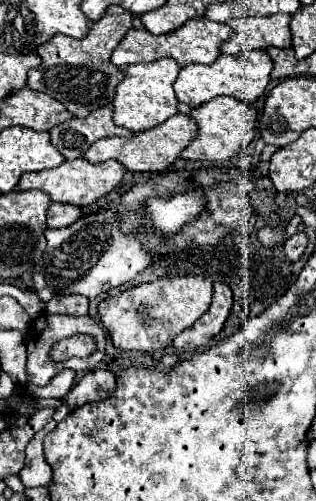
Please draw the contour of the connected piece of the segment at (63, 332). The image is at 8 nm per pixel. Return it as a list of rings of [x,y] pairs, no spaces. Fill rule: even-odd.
[[[42,313],[38,319],[34,319],[34,323],[30,325],[28,333],[26,333],[26,347],[28,347],[28,363],[26,363],[26,371],[28,371],[28,383],[32,385],[46,385],[50,383],[52,377],[56,377],[62,369],[70,367],[74,371],[90,371],[94,369],[102,357],[104,357],[104,349],[106,349],[106,333],[104,333],[104,327],[98,325],[92,317],[84,315],[84,317],[68,317],[68,315],[50,315],[50,313]],[[76,333],[90,333],[96,337],[98,341],[98,351],[86,359],[80,359],[80,357],[72,357],[64,363],[54,363],[50,357],[48,357],[48,351],[54,343],[58,343],[60,339],[64,337],[70,337],[70,335],[76,335]]]

